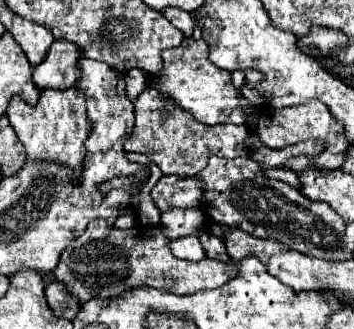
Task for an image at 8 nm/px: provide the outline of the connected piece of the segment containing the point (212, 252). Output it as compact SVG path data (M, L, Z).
M201 233L201 235L199 235L199 241L201 241L201 245L203 245L203 249L205 249L205 255L207 255L209 259L229 261L229 255L227 255L227 251L225 251L225 245L223 245L223 241L221 241L219 237L215 237L215 235L211 235L211 233Z

